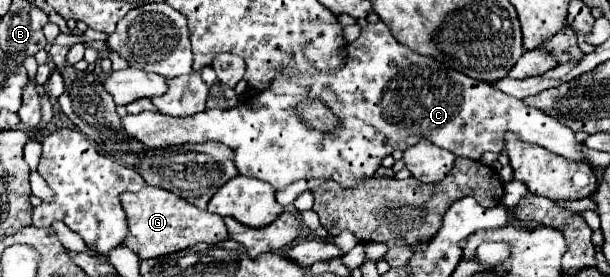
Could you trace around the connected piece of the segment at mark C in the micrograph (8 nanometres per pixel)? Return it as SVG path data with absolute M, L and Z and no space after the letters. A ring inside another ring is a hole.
M383 21L367 23L357 41L347 45L347 65L331 75L301 75L301 77L277 77L271 87L255 97L239 103L233 109L207 109L203 113L195 113L193 117L167 117L161 113L143 111L141 115L123 117L123 129L153 149L165 149L183 143L205 143L217 141L233 149L235 165L241 175L255 177L267 181L275 189L283 189L297 179L331 179L339 183L343 189L351 189L363 179L373 177L373 173L381 167L383 157L391 155L395 149L405 151L421 139L429 139L437 147L451 151L457 157L479 159L485 151L501 153L505 147L505 133L513 131L527 143L537 143L557 155L565 155L567 159L587 161L579 151L579 143L575 133L561 125L559 121L543 115L543 111L529 107L523 99L515 99L511 95L501 93L489 83L479 83L435 59L419 55L409 47L403 47L395 41L389 27ZM301 101L321 101L327 109L337 117L339 127L333 133L313 131L301 121L297 113L297 105Z

